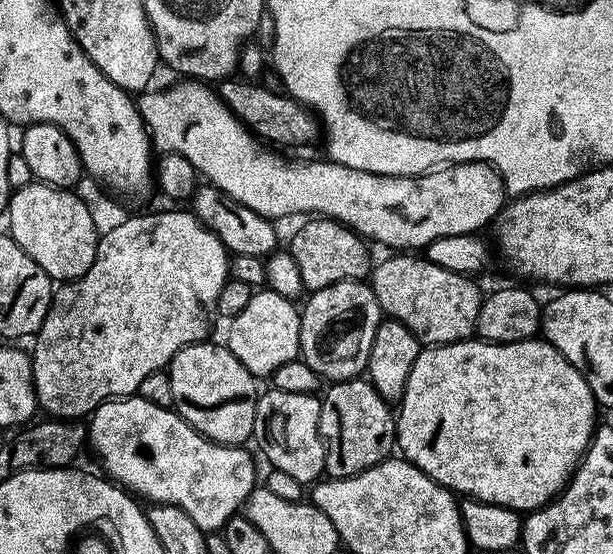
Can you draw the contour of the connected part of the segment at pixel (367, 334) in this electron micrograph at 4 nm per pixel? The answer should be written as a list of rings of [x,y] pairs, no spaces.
[[[360,279],[339,281],[312,292],[300,308],[300,358],[325,381],[358,378],[368,368],[371,345],[383,312],[368,282]]]

